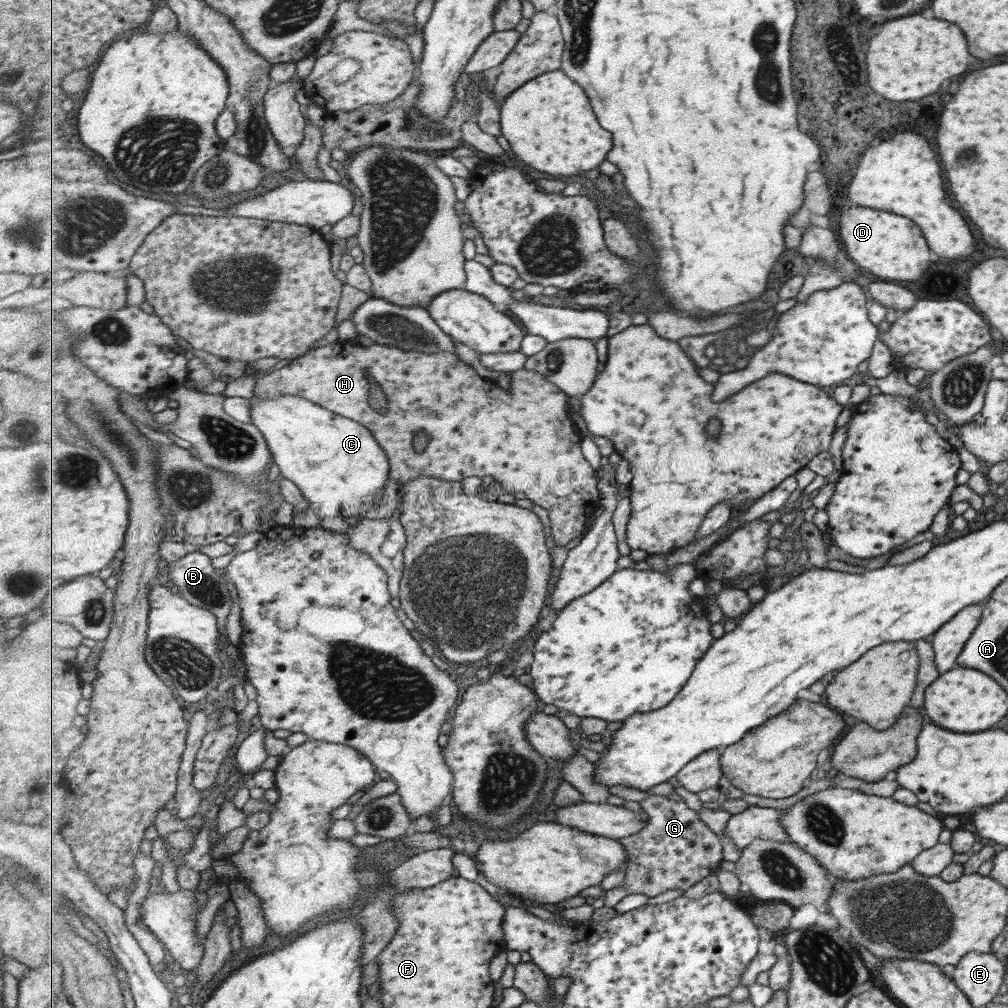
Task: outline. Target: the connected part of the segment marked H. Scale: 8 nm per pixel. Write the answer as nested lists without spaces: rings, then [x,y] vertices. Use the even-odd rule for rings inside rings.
[[[337,340],[309,351],[307,355],[278,370],[259,375],[254,382],[255,394],[261,398],[291,394],[303,396],[371,430],[373,437],[388,454],[392,472],[381,500],[371,510],[360,512],[361,517],[398,516],[403,503],[402,485],[422,474],[457,481],[469,476],[489,477],[500,482],[512,495],[524,493],[529,501],[547,510],[551,535],[559,546],[565,546],[581,536],[589,517],[602,506],[601,492],[595,477],[597,472],[581,452],[583,436],[577,432],[575,420],[569,411],[569,395],[536,370],[523,368],[512,372],[511,385],[504,391],[493,380],[479,376],[475,368],[463,363],[453,352],[444,350],[439,354],[429,354],[386,344],[363,346],[351,340]],[[419,432],[423,432],[429,440],[423,452],[417,452],[415,448],[415,438]]]

